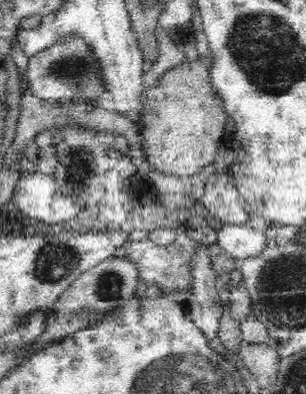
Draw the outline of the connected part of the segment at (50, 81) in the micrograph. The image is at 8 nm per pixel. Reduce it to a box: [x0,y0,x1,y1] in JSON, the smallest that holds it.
[27,31,108,107]

